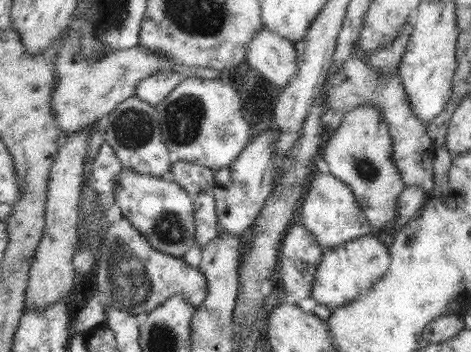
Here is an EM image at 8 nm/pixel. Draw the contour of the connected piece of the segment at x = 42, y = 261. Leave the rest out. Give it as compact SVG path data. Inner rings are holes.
M100 121L87 124L75 134L64 139L54 162L50 167L45 205L45 225L42 238L35 252L34 262L29 270L29 283L26 289L26 307L40 307L65 300L74 286L73 256L76 244L77 222L80 216L81 186L84 176L84 165L87 159L89 136L100 125Z

